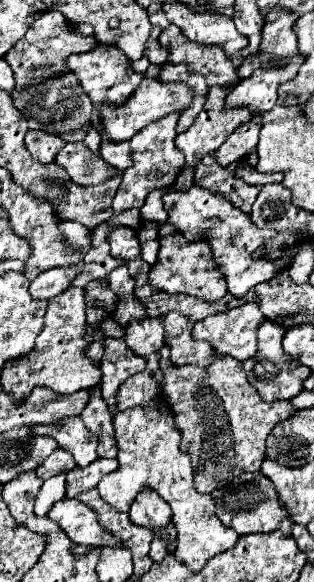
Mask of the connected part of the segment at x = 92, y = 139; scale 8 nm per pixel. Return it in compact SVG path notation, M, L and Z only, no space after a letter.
M90 128L90 130L88 130L88 136L86 136L86 140L84 140L84 144L86 144L86 146L90 148L90 152L96 154L96 156L100 156L100 142L102 142L100 132L98 132L96 128Z

